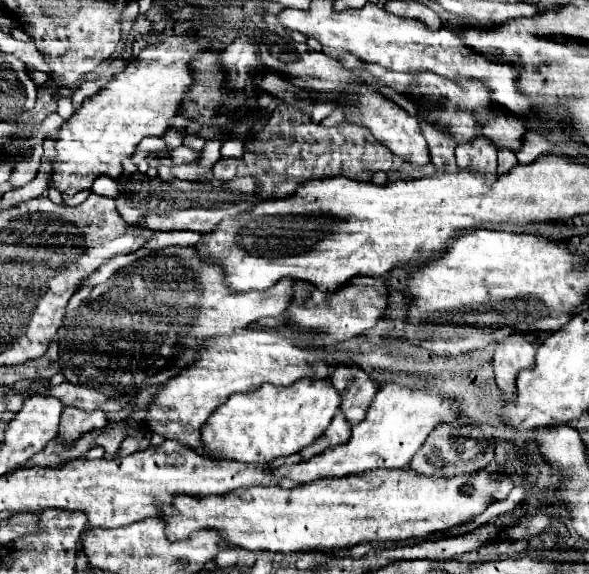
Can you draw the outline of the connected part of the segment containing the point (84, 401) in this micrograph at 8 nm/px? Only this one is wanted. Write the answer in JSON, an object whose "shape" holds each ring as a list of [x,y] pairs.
{"shape":[[[60,383],[54,385],[50,389],[42,387],[42,385],[34,385],[34,391],[42,391],[42,395],[54,395],[58,399],[62,399],[64,405],[74,405],[74,407],[82,407],[86,411],[92,409],[102,409],[102,411],[122,411],[122,405],[116,397],[106,397],[104,393],[86,387],[86,385],[74,385],[74,383]]]}

